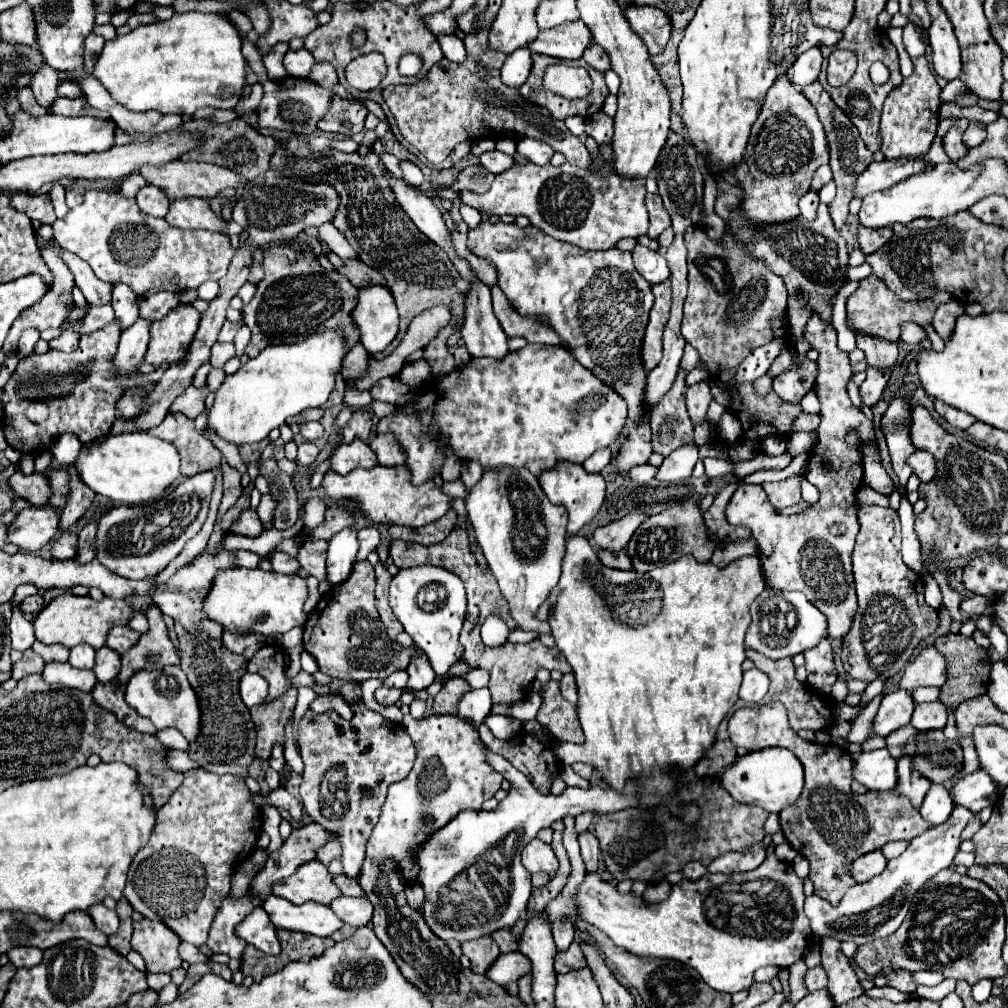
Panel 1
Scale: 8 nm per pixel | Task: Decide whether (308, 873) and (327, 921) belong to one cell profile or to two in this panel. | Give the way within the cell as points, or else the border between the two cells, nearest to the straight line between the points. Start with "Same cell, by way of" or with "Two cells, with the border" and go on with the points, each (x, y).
Two cells, with the border (272, 895), (289, 900), (289, 902), (296, 905), (310, 901), (329, 905)

